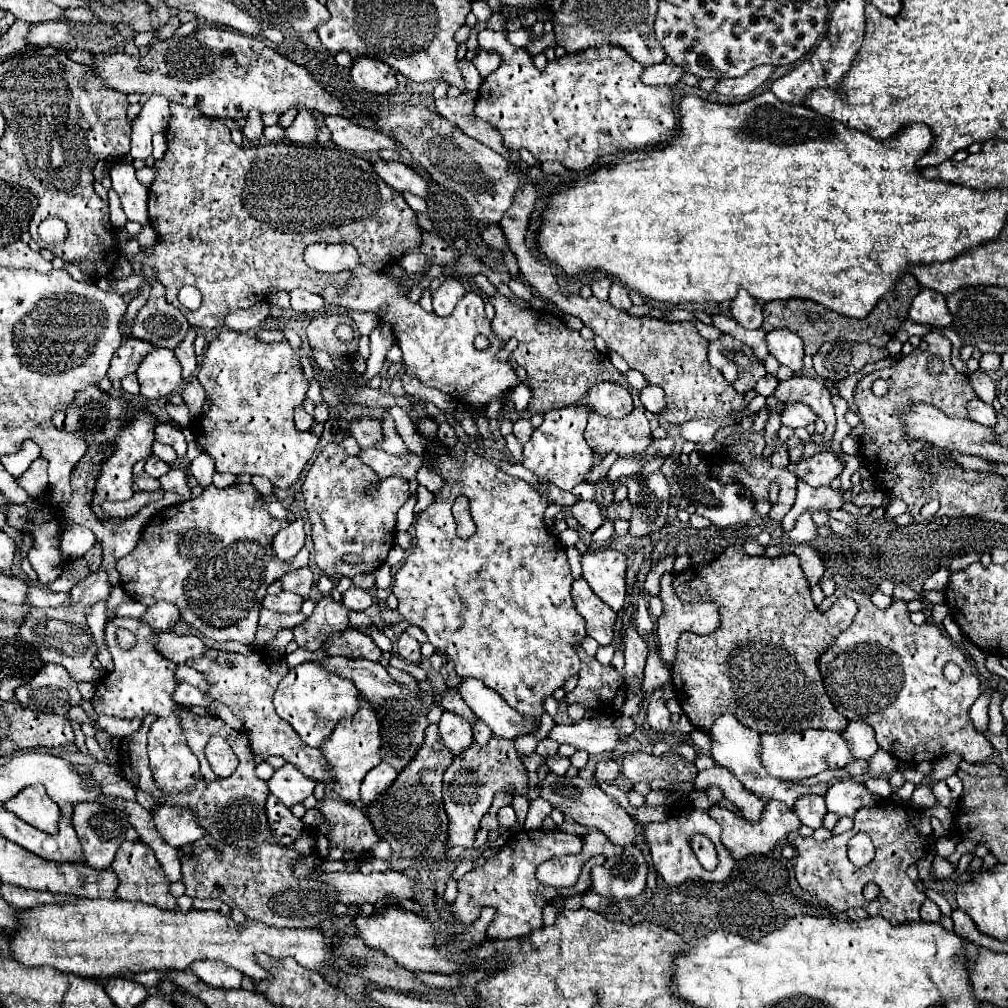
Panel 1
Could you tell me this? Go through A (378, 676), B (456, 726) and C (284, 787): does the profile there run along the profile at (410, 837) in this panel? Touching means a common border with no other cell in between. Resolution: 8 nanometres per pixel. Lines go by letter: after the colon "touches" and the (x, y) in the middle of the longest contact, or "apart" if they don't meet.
A: touches (417, 749)
B: touches (442, 745)
C: apart

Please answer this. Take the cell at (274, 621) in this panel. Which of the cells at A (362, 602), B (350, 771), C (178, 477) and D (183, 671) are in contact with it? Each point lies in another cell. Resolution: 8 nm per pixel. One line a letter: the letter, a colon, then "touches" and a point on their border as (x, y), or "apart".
A: apart
B: apart
C: apart
D: apart

